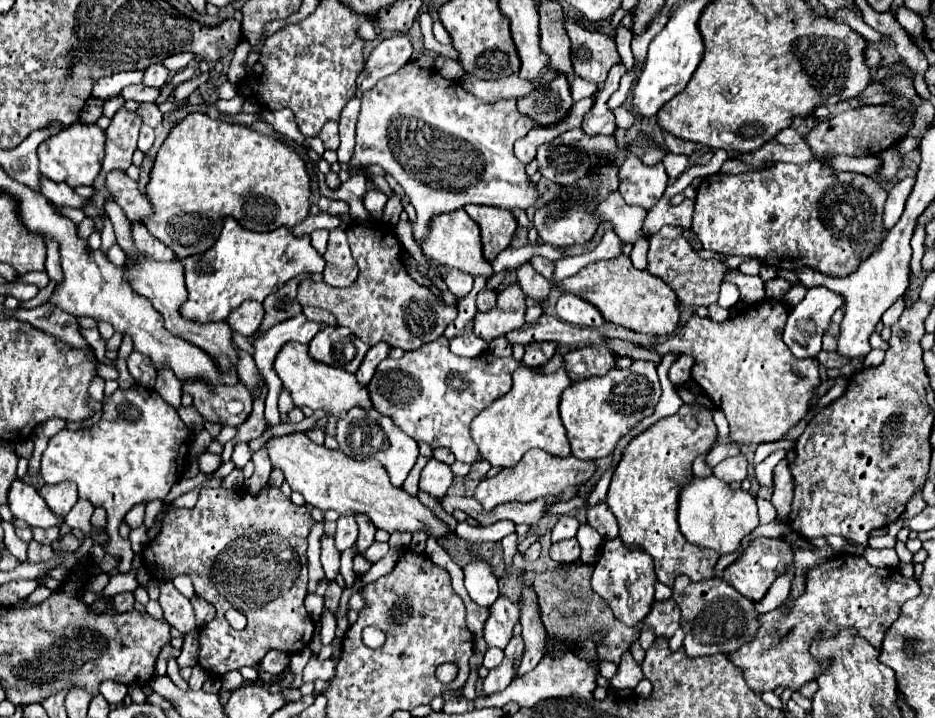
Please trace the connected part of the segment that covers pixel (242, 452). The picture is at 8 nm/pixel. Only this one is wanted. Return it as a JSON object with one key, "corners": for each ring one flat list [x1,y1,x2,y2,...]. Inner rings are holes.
{"corners":[[243,442,234,448,232,460,237,468,243,468,246,463,251,460,252,454,253,453,250,452,250,449,248,447,248,443]]}

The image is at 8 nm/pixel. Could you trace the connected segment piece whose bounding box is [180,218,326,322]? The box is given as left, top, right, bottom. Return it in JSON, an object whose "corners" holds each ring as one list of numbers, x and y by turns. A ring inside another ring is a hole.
{"corners":[[226,218,216,244,202,254,180,258,180,264,184,266,188,288,188,300,182,304,180,314,196,322,218,322,226,320,244,300,264,302,268,294,302,272,324,272,326,262,310,244,310,236,298,238,288,228,258,234]]}

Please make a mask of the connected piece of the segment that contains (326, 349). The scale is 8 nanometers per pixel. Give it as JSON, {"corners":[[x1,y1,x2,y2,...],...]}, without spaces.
{"corners":[[330,326,320,330,308,344,308,352,314,360,324,362,346,372,356,372,366,356,368,344,358,340,344,326]]}

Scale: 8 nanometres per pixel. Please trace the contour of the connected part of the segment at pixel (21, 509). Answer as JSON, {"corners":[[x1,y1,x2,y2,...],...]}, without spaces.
{"corners":[[22,480,12,482,8,492,8,508,14,518,24,520,30,526,48,528,48,526,58,526,62,522,62,518,52,516,50,508,44,504,38,490]]}

